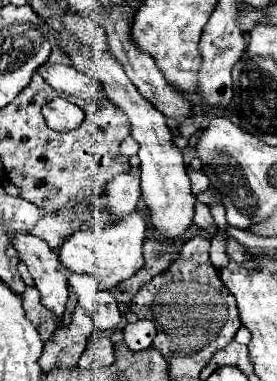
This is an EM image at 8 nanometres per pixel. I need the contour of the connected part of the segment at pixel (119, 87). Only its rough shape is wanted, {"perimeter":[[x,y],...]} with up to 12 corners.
{"perimeter":[[69,52],[75,70],[103,82],[139,144],[151,222],[177,240],[195,196],[165,116],[119,60]]}

